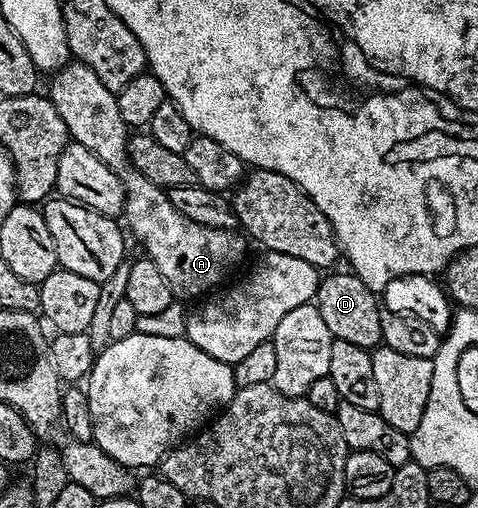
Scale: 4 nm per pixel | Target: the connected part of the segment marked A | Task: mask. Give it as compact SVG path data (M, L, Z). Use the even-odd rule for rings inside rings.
M68 63L50 81L51 102L53 107L57 107L57 115L65 119L70 140L93 151L93 155L97 155L97 159L101 159L101 163L105 163L105 167L109 167L109 171L121 179L125 187L122 216L127 217L126 228L129 233L131 228L132 235L143 244L142 252L150 261L157 263L161 275L165 275L172 298L202 298L218 290L228 280L226 277L242 263L249 246L248 238L235 229L201 227L201 223L185 219L185 215L173 207L170 196L160 185L145 179L141 171L131 166L127 154L129 126L125 119L121 119L117 96L109 91L109 87L105 87L105 83L101 83L101 79L97 79L97 75L93 75L88 65Z

